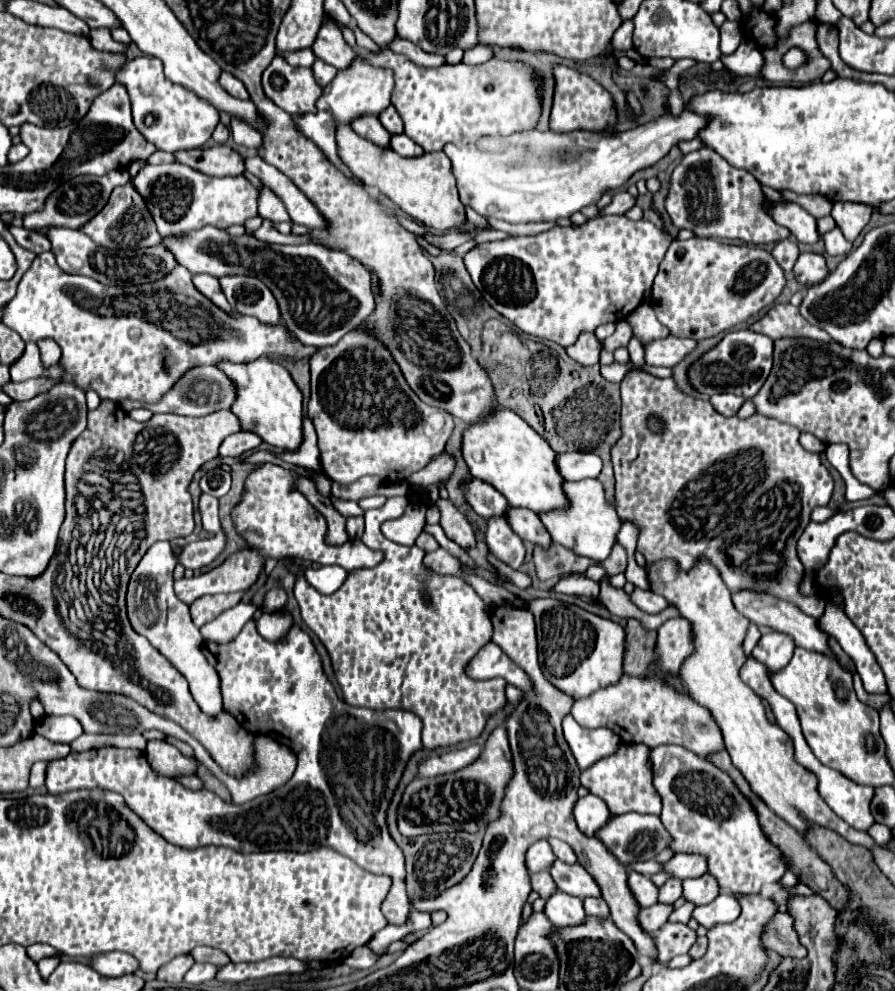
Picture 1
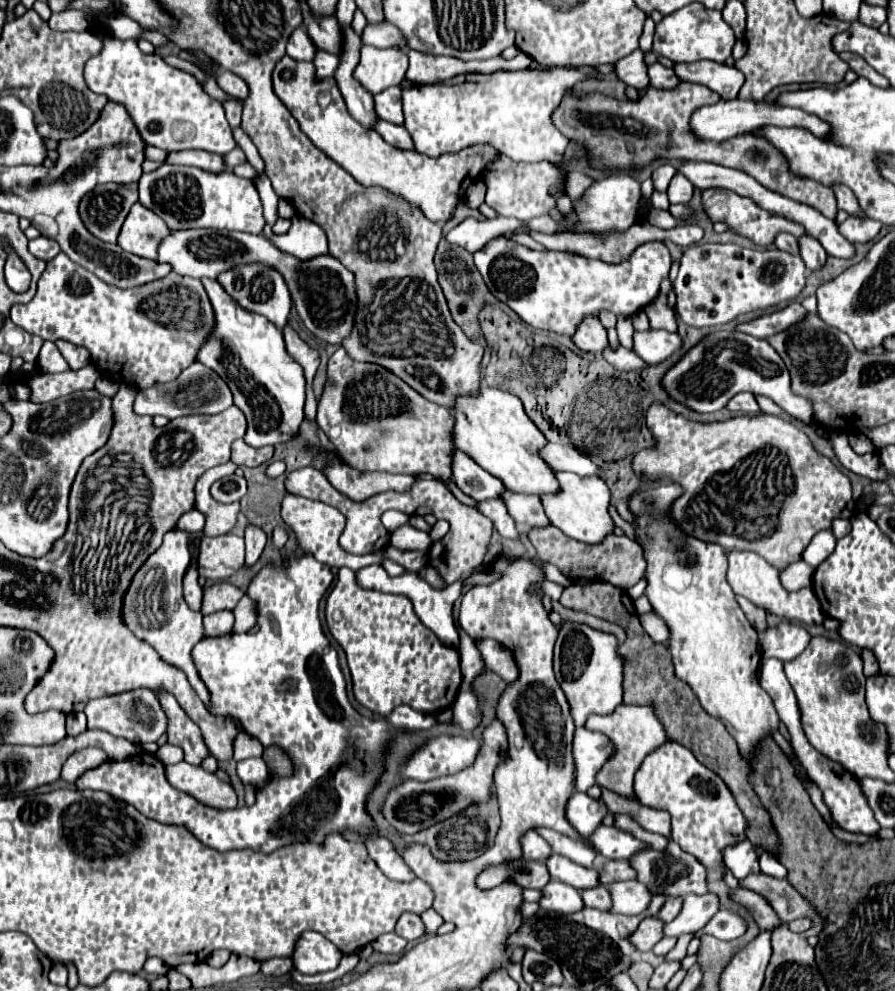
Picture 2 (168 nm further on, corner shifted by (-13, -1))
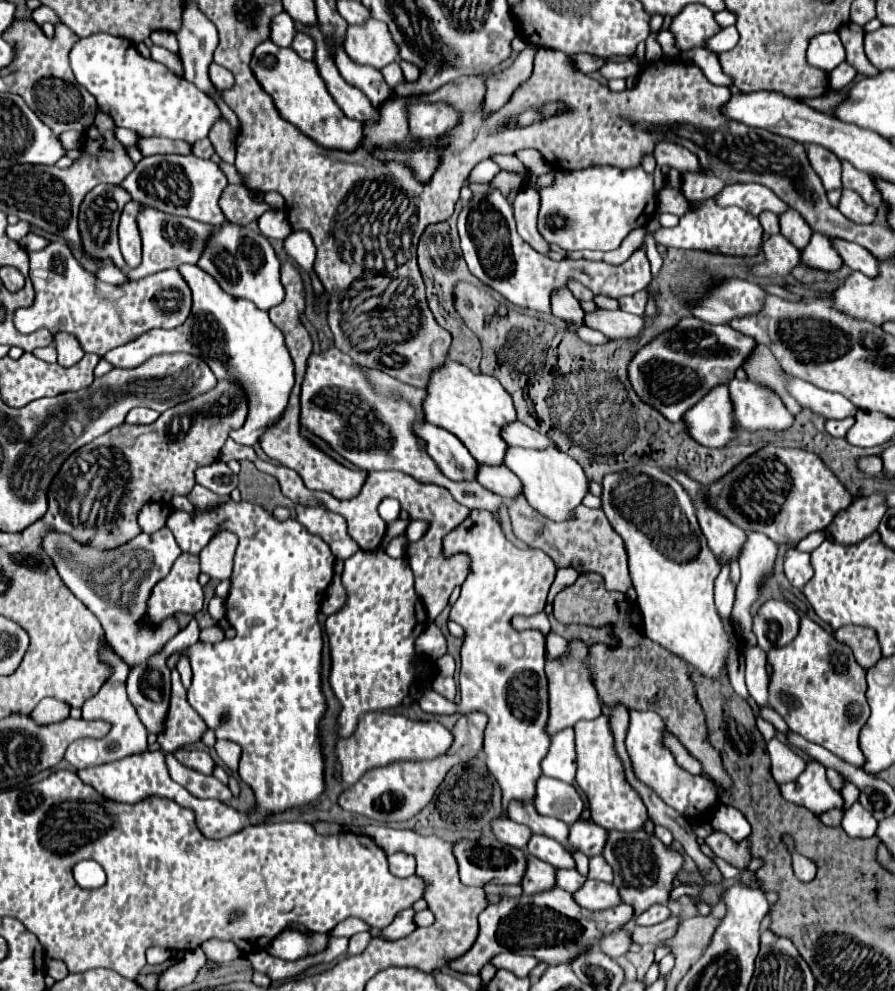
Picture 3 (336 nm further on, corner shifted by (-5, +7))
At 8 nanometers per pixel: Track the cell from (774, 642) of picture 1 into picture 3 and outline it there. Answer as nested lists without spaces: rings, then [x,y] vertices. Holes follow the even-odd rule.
[[[767,601],[753,617],[753,633],[763,651],[785,647],[799,633],[799,615],[783,601]]]

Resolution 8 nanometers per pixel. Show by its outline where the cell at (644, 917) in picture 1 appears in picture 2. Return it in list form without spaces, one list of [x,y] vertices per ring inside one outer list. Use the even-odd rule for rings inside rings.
[[[649,917],[641,921],[641,925],[635,929],[633,937],[629,939],[631,945],[635,945],[637,951],[651,951],[657,941],[663,937],[663,923],[657,917]]]

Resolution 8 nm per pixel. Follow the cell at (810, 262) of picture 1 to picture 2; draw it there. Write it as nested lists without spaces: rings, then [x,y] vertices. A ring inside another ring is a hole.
[[[805,233],[805,237],[799,237],[799,255],[805,261],[809,271],[821,269],[827,259],[827,253],[821,247],[821,243],[815,237],[809,237],[807,233]]]

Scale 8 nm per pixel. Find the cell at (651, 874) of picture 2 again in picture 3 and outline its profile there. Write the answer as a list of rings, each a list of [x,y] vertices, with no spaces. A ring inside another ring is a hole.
[[[609,831],[609,841],[603,849],[603,857],[613,867],[613,873],[615,873],[613,883],[619,887],[623,901],[633,905],[635,917],[655,903],[669,901],[673,881],[677,879],[677,873],[683,867],[681,851],[677,851],[673,845],[665,845],[661,839],[645,831],[637,831],[637,833]]]

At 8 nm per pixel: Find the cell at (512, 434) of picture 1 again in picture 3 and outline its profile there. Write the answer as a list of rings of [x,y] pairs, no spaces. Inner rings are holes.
[[[447,361],[437,373],[433,375],[429,387],[427,387],[427,399],[423,405],[425,419],[441,429],[447,429],[453,433],[469,453],[477,459],[479,465],[503,465],[507,443],[501,437],[501,431],[505,425],[511,425],[517,421],[517,413],[511,401],[511,395],[503,389],[503,385],[483,373],[473,373],[469,367]]]

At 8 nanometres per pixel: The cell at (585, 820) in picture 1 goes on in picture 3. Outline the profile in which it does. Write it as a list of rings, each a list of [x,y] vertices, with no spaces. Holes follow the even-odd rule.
[[[541,775],[537,781],[537,797],[533,805],[541,815],[555,817],[567,825],[581,821],[583,815],[583,799],[577,789],[545,775]]]

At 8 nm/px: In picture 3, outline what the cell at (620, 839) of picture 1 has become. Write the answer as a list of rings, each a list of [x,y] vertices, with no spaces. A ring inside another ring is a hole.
[[[591,821],[573,823],[569,829],[569,841],[573,841],[573,845],[577,845],[577,849],[581,849],[587,857],[599,855],[607,843],[607,837],[609,831]]]

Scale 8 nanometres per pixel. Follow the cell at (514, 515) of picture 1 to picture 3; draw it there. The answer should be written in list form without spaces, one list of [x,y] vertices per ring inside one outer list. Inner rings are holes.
[[[481,465],[479,473],[477,473],[477,481],[507,501],[513,501],[515,497],[523,495],[521,481],[517,481],[517,475],[511,469],[507,469],[505,465],[501,465],[497,469]]]

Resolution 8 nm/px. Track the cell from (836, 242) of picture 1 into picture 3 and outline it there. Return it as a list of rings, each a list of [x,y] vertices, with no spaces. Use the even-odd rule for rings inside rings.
[[[843,189],[841,201],[839,201],[839,211],[853,223],[873,223],[877,209],[873,209],[871,205],[865,205],[865,201],[861,201],[861,197],[853,191]]]

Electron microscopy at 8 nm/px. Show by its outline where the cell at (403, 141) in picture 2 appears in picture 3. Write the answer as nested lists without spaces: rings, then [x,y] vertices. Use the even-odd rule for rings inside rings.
[[[295,23],[295,25],[299,31],[305,31],[315,37],[315,41],[317,41],[315,63],[319,67],[319,73],[321,73],[329,93],[333,95],[337,105],[343,109],[343,113],[351,119],[361,121],[361,123],[377,123],[379,111],[373,105],[369,105],[369,99],[359,89],[353,89],[353,85],[349,85],[339,75],[333,61],[329,61],[329,49],[325,49],[325,41],[321,41],[321,31],[317,27],[303,27],[301,23]]]

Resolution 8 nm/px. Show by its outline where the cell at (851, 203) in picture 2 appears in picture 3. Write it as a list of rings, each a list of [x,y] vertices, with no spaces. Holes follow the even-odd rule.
[[[809,145],[807,155],[811,161],[811,167],[821,177],[825,191],[843,189],[843,185],[841,185],[841,163],[833,153],[829,153],[827,149],[823,149],[819,145]]]

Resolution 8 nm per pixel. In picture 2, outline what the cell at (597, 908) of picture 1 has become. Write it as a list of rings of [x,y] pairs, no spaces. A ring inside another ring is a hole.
[[[599,885],[599,887],[593,887],[593,889],[583,889],[581,899],[585,901],[585,907],[595,907],[595,909],[601,909],[601,911],[609,909],[609,905],[611,905],[607,885]]]

